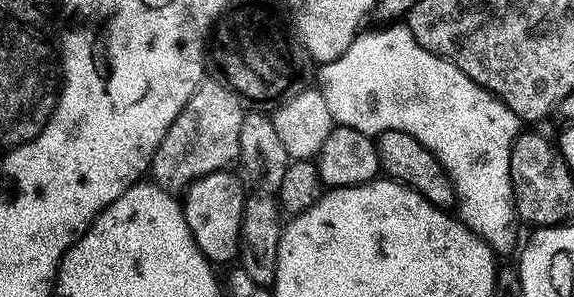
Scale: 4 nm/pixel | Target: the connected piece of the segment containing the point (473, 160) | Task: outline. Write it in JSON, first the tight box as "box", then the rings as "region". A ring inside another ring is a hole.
{"box":[318,23,522,253],"region":[[[403,23],[380,26],[377,32],[361,31],[349,48],[338,57],[320,64],[318,91],[324,95],[332,112],[333,125],[341,128],[356,128],[359,132],[379,134],[390,130],[402,130],[410,134],[426,150],[438,158],[444,171],[452,180],[452,188],[458,201],[458,218],[468,229],[481,236],[493,253],[517,251],[516,232],[512,223],[517,223],[516,207],[512,201],[510,182],[510,150],[522,131],[522,122],[492,93],[478,86],[462,70],[444,59],[435,56],[417,44],[412,31]]]}

